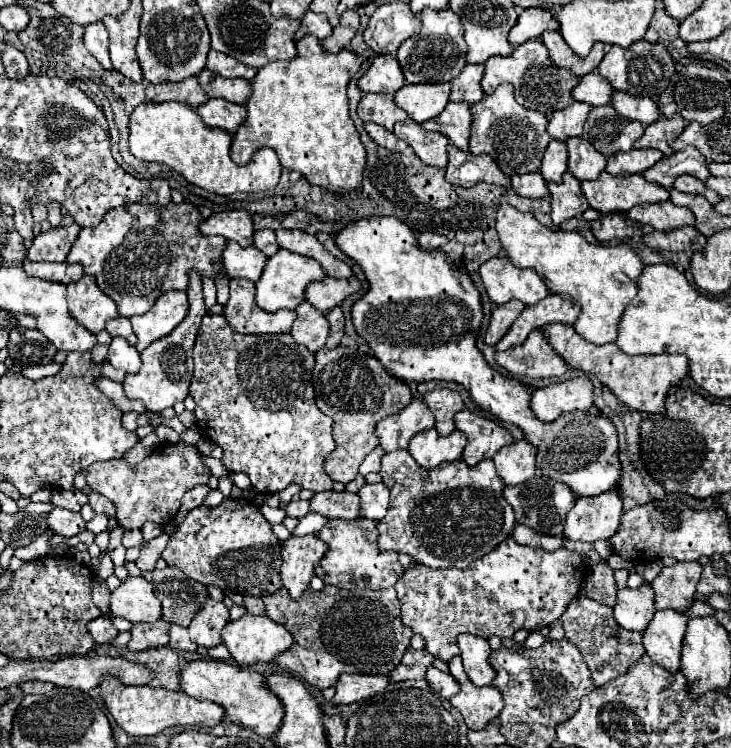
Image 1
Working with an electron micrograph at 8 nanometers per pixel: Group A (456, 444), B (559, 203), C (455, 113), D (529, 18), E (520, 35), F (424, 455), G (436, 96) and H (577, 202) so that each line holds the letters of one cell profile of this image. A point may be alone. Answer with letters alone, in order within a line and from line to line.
A F
B H
C
D E
G

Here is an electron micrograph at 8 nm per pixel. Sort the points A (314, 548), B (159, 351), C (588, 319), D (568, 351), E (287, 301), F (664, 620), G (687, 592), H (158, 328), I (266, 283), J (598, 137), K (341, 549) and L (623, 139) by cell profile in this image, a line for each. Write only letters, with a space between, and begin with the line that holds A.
A
B
C
D
E I
F
G
H
J L
K

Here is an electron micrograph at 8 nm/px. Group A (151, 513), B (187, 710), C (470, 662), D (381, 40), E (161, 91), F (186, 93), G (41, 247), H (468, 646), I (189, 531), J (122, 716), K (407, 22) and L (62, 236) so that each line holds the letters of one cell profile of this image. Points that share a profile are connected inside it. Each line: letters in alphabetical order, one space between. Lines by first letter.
A
B J
C H
D K
E F
G L
I

